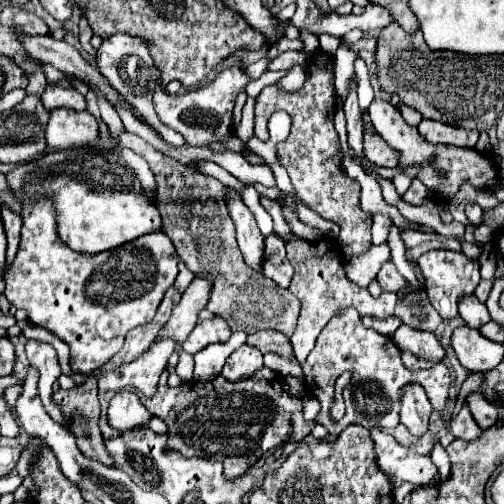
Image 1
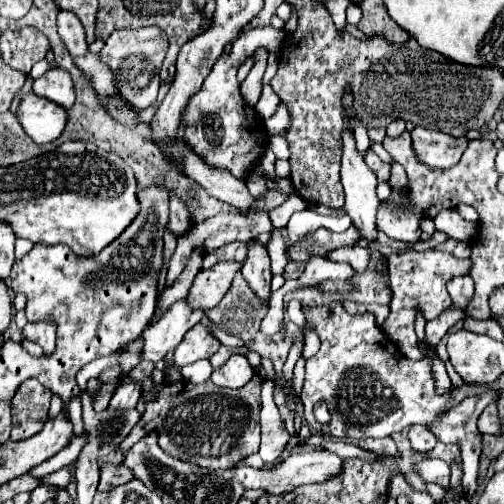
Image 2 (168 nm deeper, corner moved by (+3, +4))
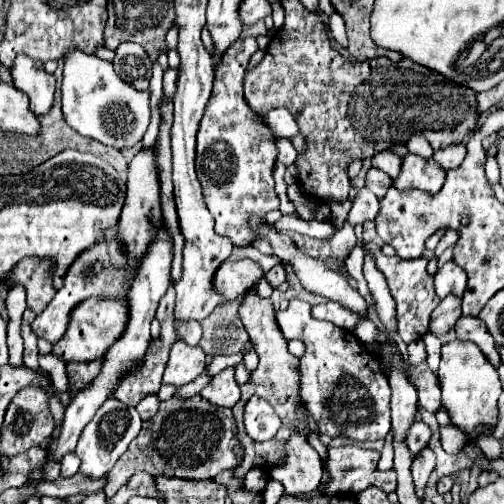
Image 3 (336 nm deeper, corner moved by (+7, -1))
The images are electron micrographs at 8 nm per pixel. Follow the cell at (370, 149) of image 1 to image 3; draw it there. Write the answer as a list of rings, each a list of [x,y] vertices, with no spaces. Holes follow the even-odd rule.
[[[370,169],[370,171],[368,171],[366,187],[368,187],[378,199],[382,199],[382,197],[386,195],[386,191],[388,191],[390,185],[392,185],[392,179],[390,179],[384,171],[380,171],[380,169]]]

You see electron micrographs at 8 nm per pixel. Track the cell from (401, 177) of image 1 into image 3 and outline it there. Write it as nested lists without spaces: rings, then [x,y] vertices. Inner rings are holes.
[[[362,187],[360,191],[358,191],[358,203],[354,203],[352,205],[352,211],[350,211],[350,215],[348,215],[348,221],[352,223],[352,225],[356,225],[356,223],[366,223],[366,221],[376,221],[376,213],[380,213],[380,203],[378,203],[378,198],[366,189],[366,187]]]

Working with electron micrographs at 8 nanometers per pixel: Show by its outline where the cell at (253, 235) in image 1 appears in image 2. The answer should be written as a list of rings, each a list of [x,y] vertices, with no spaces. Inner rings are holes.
[[[254,240],[248,242],[248,252],[246,252],[246,258],[242,260],[240,272],[260,298],[264,298],[264,300],[270,298],[270,294],[272,294],[270,292],[272,272],[270,272],[268,250],[264,244],[254,242]]]

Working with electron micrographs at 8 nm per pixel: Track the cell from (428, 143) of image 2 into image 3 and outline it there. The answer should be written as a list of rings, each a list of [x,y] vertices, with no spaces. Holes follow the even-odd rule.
[[[408,153],[404,157],[404,165],[400,175],[394,179],[394,187],[398,191],[420,189],[430,195],[436,195],[444,183],[446,171],[434,159],[422,159],[418,155]]]

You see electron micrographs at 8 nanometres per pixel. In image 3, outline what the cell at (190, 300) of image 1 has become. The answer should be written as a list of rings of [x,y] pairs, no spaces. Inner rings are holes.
[[[250,259],[234,263],[226,261],[220,265],[220,271],[216,271],[216,291],[220,291],[220,295],[224,295],[226,299],[240,301],[248,291],[252,291],[258,285],[262,275],[262,267]]]

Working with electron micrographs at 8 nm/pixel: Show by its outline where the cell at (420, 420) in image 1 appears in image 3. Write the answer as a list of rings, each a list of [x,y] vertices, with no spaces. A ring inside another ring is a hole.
[[[426,447],[418,453],[418,457],[412,463],[412,481],[416,487],[416,497],[420,499],[420,503],[424,501],[424,489],[428,485],[428,477],[434,471],[434,453]]]

